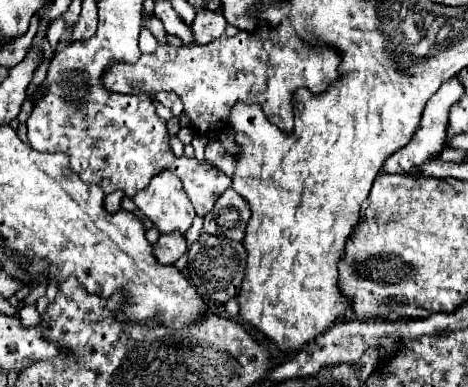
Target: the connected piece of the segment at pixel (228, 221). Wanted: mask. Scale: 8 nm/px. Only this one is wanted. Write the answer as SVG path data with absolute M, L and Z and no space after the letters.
M229 188L219 196L213 210L205 216L203 232L231 240L243 240L249 218L251 212L247 202L235 190Z

